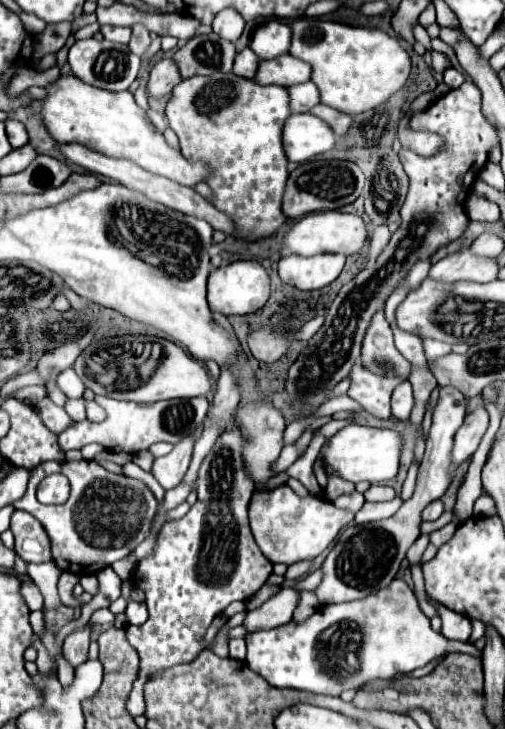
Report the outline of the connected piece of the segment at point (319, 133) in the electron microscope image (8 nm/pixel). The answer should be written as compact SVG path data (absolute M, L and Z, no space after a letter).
M291 114L283 126L283 146L289 162L303 162L335 148L333 130L313 114Z

